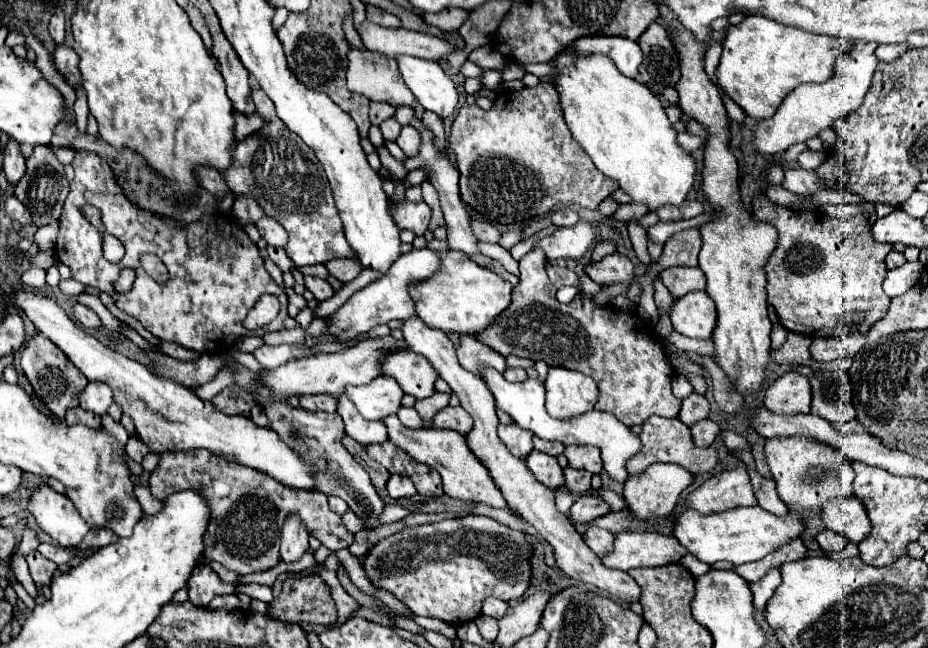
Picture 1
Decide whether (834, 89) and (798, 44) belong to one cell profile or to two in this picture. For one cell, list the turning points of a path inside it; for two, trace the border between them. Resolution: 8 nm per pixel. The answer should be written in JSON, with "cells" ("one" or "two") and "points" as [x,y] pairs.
{"cells":"two","points":[[758,121],[774,116],[783,100],[797,86],[811,82],[828,82],[831,78],[834,78],[836,63],[839,62],[839,58],[846,49]]}

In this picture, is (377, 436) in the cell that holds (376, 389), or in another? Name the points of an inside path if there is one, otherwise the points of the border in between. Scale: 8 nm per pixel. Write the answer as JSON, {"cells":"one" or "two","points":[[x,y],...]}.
{"cells":"two","points":[[342,395],[345,395],[353,402],[363,418],[372,421],[383,421]]}

